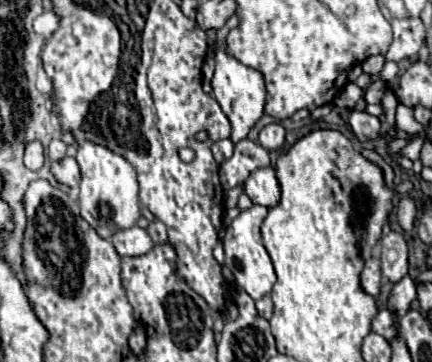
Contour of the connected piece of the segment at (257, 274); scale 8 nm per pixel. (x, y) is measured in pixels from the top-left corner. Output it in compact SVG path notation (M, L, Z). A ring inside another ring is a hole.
M252 205L250 209L242 211L226 229L224 235L224 251L226 251L226 267L232 271L236 283L254 299L262 299L272 291L272 285L276 283L276 273L272 267L272 261L262 245L262 235L260 235L260 225L266 217L268 209L262 205Z

